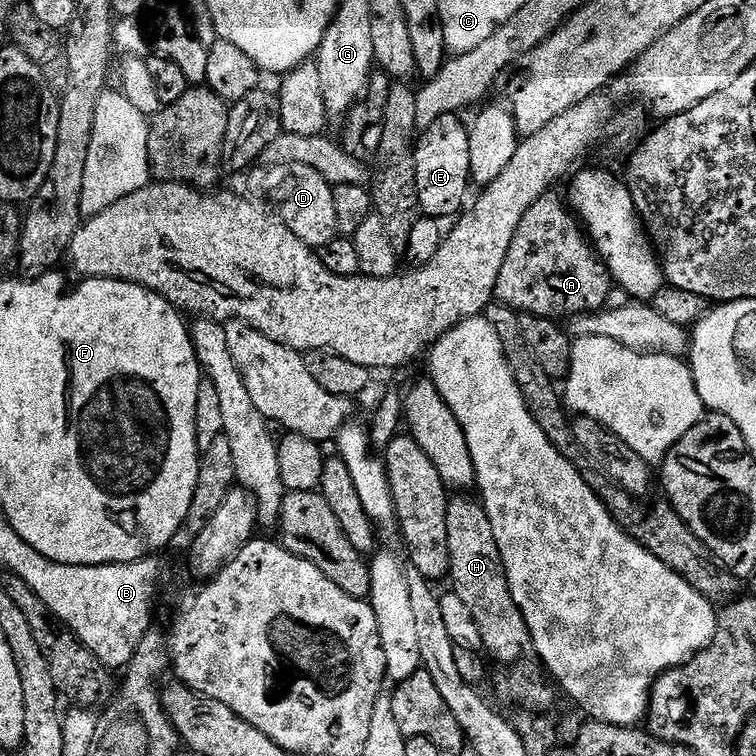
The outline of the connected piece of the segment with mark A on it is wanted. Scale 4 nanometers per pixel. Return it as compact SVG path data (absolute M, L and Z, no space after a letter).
M553 190L538 198L538 202L526 210L518 230L514 230L514 242L510 242L506 262L502 262L502 274L498 274L495 299L518 314L564 322L574 316L601 311L608 303L614 281L608 267L592 247L579 219L570 211L565 197L558 193Z

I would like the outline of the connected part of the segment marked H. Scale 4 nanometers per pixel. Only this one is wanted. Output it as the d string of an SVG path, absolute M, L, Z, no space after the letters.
M472 494L453 495L446 510L446 526L450 542L448 576L452 580L451 591L462 598L474 622L478 622L483 651L493 661L496 659L497 665L519 665L524 652L533 651L532 635L526 626L526 618L522 618L522 610L518 610L518 602L514 602L514 594L510 594L506 566L502 566L502 554L498 550L498 542L494 542L494 526L490 526L483 503Z

